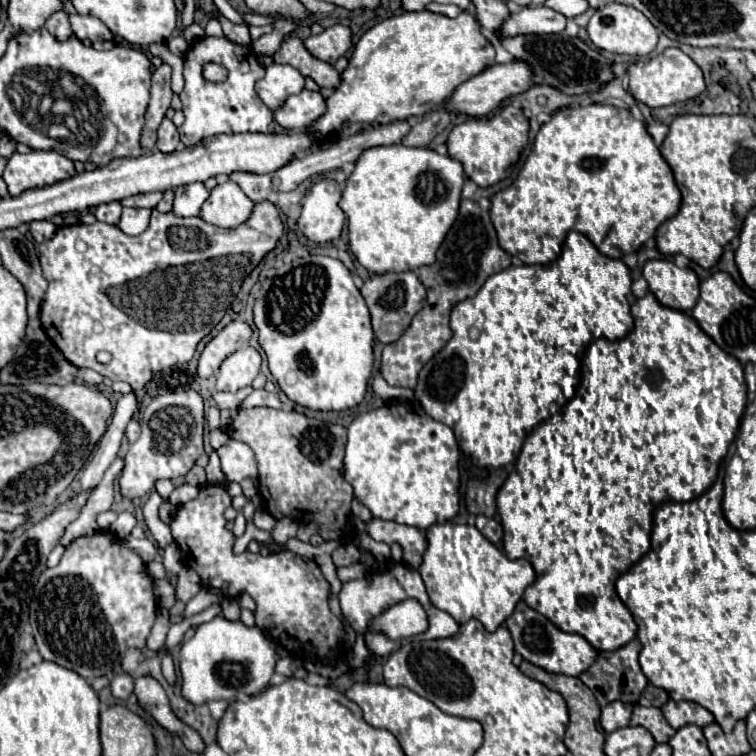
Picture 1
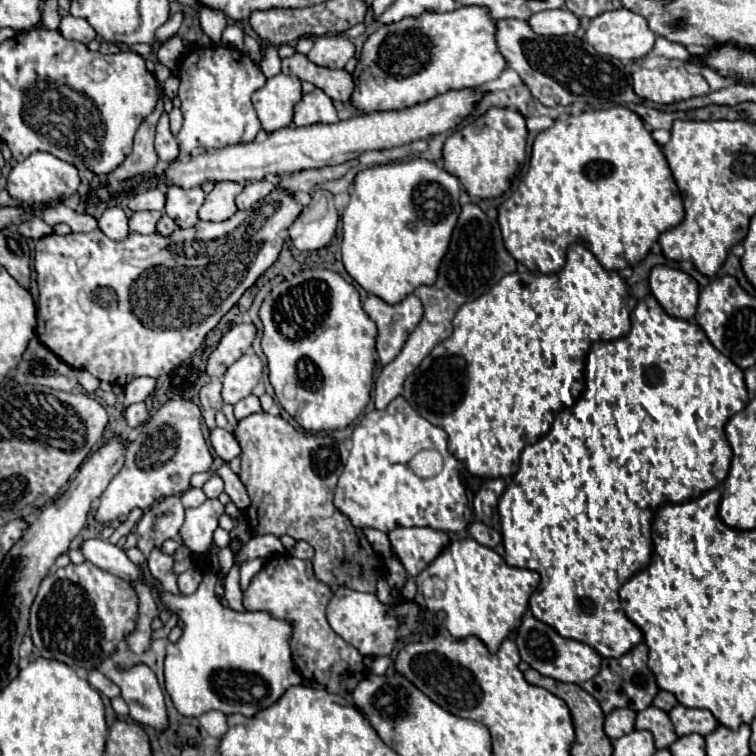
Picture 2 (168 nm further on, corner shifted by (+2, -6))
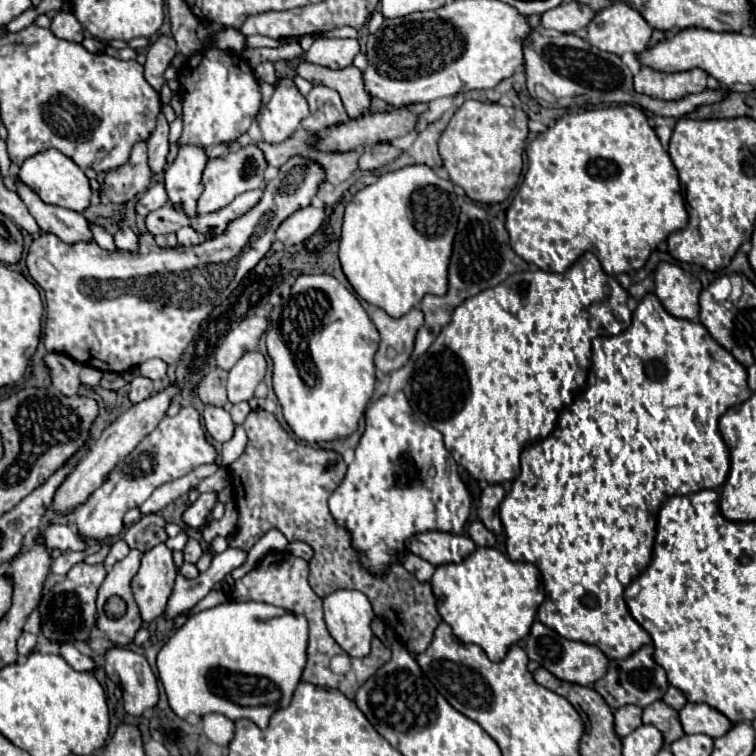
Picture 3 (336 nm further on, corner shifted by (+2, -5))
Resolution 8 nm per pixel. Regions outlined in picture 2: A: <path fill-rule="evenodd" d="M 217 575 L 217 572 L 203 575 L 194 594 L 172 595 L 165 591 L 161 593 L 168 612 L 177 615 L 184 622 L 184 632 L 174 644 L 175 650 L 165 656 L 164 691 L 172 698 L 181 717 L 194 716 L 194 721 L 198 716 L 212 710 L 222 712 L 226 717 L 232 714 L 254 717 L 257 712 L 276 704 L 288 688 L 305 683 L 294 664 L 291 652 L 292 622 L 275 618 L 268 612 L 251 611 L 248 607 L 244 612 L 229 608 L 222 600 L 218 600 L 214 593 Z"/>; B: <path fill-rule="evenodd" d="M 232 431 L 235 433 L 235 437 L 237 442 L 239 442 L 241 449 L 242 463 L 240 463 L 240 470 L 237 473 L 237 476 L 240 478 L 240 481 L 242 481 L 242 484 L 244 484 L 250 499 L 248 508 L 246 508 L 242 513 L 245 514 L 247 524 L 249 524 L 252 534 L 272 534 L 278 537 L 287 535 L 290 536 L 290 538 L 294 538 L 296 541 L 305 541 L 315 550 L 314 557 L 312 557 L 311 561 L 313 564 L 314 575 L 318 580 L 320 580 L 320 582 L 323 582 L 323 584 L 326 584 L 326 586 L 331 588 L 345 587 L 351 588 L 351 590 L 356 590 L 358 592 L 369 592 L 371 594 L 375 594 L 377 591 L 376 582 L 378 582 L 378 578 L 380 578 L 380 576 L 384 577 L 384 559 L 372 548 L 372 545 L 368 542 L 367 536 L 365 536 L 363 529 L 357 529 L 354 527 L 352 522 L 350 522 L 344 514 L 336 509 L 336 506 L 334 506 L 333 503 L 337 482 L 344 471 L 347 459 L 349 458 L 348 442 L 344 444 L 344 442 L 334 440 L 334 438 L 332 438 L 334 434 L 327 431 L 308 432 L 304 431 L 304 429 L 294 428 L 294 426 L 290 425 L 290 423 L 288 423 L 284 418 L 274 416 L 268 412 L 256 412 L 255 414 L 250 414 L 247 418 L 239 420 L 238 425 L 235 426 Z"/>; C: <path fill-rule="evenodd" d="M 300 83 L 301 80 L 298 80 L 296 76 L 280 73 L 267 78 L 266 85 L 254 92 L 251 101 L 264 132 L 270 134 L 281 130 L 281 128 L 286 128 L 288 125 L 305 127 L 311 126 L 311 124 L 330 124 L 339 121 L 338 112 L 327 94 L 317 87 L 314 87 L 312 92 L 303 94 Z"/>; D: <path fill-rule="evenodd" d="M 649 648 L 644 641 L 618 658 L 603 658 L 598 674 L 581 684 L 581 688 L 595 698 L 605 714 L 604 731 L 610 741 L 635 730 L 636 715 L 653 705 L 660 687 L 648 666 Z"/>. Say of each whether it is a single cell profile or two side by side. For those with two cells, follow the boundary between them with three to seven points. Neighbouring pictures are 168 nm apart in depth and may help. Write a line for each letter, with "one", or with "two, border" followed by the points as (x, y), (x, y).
A: one
B: one
C: two, border (303, 94), (294, 106), (292, 124)
D: two, border (637, 712), (629, 707), (620, 707), (613, 709), (605, 715)

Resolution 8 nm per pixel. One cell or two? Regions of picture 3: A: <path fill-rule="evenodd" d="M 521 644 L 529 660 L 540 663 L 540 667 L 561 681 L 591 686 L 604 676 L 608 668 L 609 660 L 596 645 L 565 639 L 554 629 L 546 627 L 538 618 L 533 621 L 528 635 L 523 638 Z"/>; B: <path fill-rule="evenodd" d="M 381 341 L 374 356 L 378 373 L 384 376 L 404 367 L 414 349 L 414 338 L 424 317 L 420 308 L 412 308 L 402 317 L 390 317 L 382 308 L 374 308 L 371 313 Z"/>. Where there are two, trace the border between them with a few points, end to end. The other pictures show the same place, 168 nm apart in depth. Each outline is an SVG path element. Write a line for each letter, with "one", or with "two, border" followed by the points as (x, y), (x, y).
A: one
B: one

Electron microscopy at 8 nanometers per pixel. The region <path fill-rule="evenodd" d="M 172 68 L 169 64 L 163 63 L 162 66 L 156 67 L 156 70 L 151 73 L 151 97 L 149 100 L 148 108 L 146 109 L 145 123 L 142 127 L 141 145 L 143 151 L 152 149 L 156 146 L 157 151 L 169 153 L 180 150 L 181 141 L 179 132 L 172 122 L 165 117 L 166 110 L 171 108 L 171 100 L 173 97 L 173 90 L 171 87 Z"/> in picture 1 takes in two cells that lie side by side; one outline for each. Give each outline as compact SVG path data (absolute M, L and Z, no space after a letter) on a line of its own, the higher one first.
M163 63L162 66L156 67L156 70L151 73L151 97L149 100L148 108L146 109L145 123L142 127L141 145L143 151L152 149L157 142L157 130L160 123L165 117L166 110L171 108L171 100L173 97L173 90L171 87L172 68L169 64Z
M164 117L160 123L160 127L157 130L157 151L169 153L180 150L181 141L179 138L179 132L172 122L172 119Z

